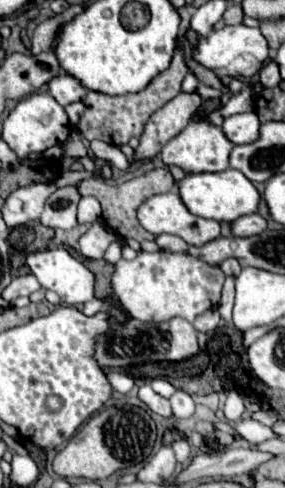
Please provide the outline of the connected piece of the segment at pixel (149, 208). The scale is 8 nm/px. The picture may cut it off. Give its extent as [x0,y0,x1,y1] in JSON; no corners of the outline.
[137,190,221,246]

